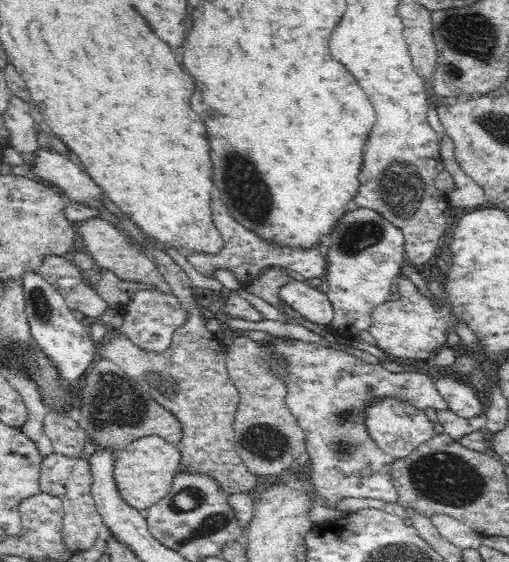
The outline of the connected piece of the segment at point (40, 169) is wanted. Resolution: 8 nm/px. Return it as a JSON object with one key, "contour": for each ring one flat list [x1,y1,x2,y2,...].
{"contour":[[47,148,47,151,41,151,39,153,39,159,36,159,36,150,35,150,35,159,33,159,33,166,35,166,35,173,57,183,59,187,63,187,71,199,79,199,79,201,85,201,89,205,95,205,99,207,95,201,101,197,102,189,99,184,96,184,91,176,88,175,87,171,81,167,81,165,71,161,65,156,65,154,58,153,57,150,51,150]]}

